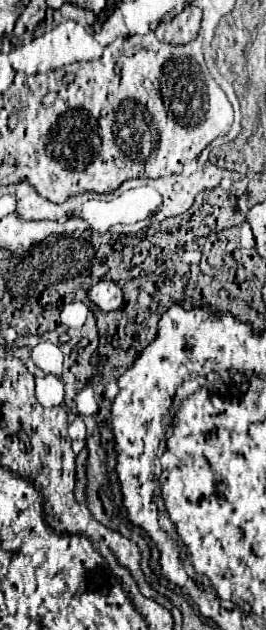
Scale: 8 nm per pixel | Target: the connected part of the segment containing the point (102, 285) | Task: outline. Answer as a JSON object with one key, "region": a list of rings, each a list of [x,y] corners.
{"region":[[[99,281],[97,285],[89,287],[87,291],[91,303],[101,311],[117,311],[123,305],[123,293],[117,283],[113,281]]]}

